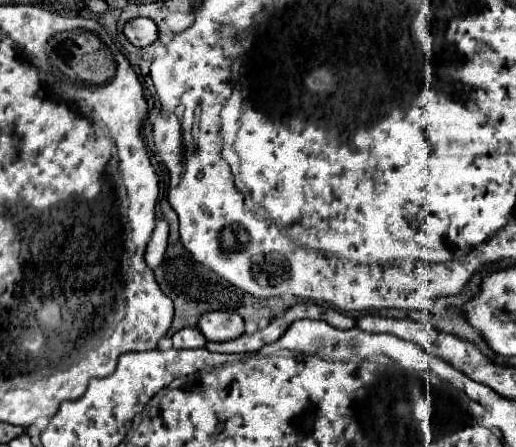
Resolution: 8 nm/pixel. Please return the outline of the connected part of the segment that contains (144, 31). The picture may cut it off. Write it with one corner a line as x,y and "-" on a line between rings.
137,17
127,21
123,33
135,47
147,47
157,39
157,25
147,17

